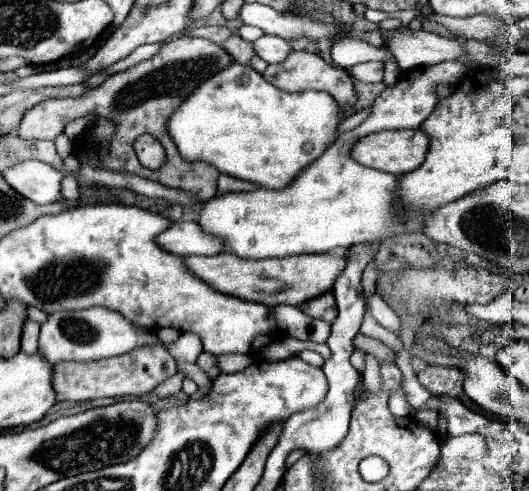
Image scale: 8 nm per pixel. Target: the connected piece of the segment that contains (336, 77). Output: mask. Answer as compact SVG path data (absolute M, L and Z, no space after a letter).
M291 52L289 60L285 60L285 64L269 64L263 78L285 92L301 92L301 90L329 92L341 104L343 110L349 108L351 104L355 104L355 88L353 88L353 80L351 80L349 72L327 64L321 56L317 56L313 52Z

